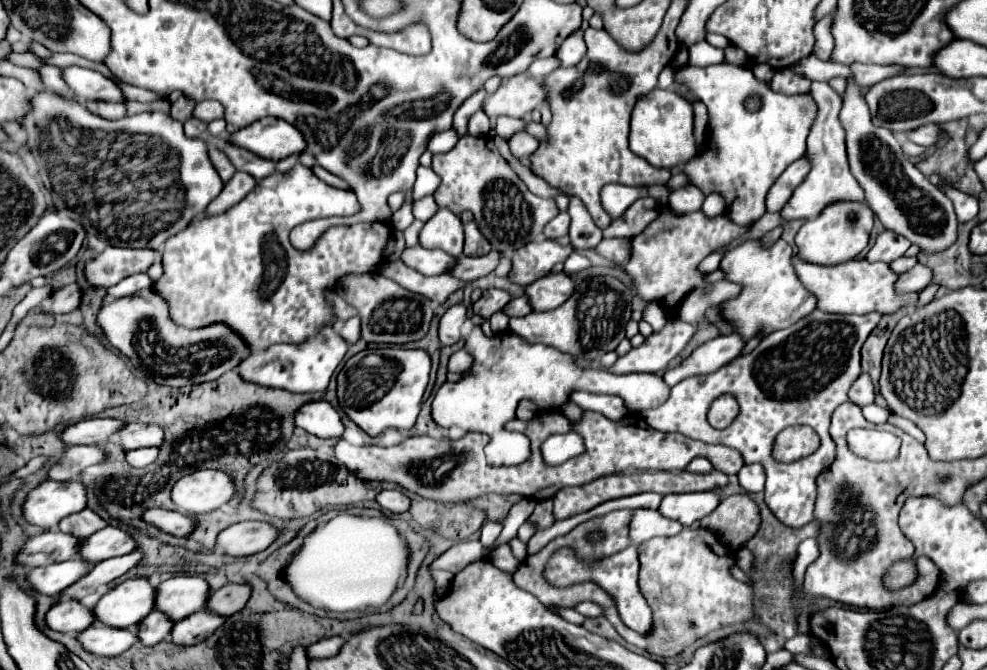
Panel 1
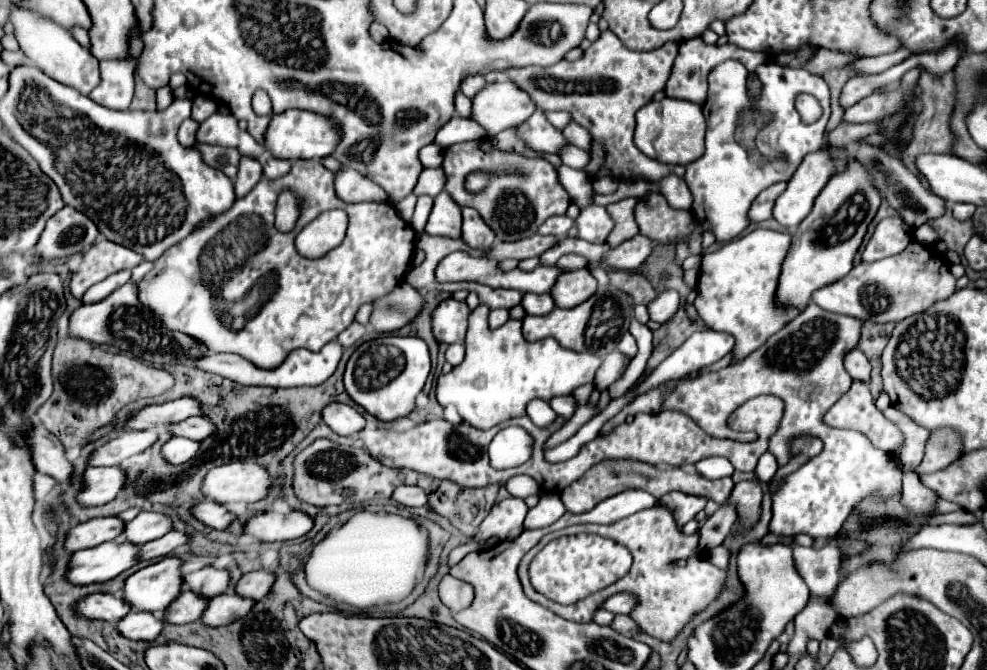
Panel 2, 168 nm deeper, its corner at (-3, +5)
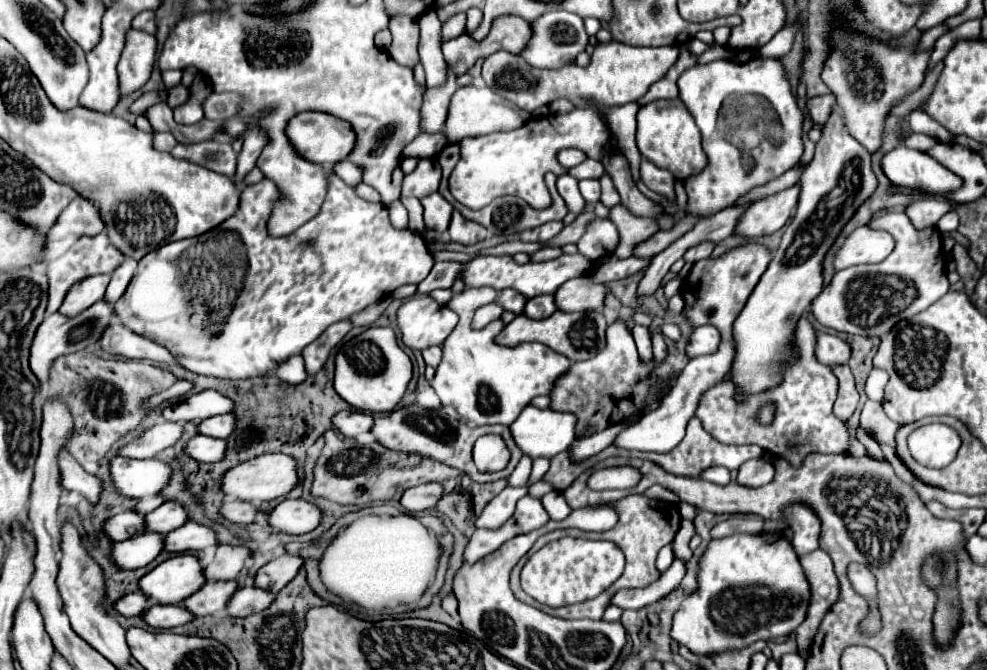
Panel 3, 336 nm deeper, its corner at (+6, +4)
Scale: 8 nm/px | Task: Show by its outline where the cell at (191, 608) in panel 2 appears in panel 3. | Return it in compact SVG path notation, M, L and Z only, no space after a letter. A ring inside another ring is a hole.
M209 581L209 585L201 589L201 593L193 593L193 597L187 597L183 605L187 609L193 609L197 617L217 615L225 611L227 601L233 597L237 589L239 589L237 581Z

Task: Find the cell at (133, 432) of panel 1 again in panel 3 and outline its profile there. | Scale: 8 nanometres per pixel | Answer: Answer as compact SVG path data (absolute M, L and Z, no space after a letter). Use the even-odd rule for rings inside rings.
M227 413L227 415L217 415L217 417L209 417L201 421L199 433L227 439L235 431L235 427L237 427L237 417L233 413Z

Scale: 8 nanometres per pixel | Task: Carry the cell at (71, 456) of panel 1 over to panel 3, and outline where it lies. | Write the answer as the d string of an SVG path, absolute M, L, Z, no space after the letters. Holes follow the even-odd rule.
M163 421L157 423L155 427L147 429L137 441L129 443L125 449L121 449L119 455L129 455L129 457L157 457L161 451L173 447L181 437L183 437L183 425Z

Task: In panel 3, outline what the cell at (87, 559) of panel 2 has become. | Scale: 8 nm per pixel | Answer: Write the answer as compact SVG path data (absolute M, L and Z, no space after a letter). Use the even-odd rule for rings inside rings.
M137 533L127 541L113 545L113 559L121 569L139 569L149 565L165 547L159 533Z

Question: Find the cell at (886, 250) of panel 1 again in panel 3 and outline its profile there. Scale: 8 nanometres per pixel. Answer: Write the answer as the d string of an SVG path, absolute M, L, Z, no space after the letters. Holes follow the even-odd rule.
M869 227L855 229L845 243L837 249L833 267L835 271L847 269L851 265L863 265L863 263L879 263L883 261L891 251L895 249L895 239L887 231L875 231Z

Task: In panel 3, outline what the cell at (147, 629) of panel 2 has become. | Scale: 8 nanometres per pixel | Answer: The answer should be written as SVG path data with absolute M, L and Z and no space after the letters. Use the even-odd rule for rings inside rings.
M153 603L143 613L143 619L147 621L147 625L151 625L155 629L171 629L171 627L179 627L179 625L185 625L185 623L193 621L195 615L191 611L187 611L181 603L179 605Z

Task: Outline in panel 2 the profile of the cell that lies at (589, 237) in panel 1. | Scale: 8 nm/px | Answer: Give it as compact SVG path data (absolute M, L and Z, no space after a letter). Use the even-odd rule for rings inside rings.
M586 206L576 218L578 238L586 242L606 242L606 236L610 234L612 226L614 222L602 206Z

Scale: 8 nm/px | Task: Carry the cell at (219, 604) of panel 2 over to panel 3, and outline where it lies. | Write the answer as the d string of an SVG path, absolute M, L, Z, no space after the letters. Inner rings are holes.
M241 587L233 595L233 601L229 601L229 609L225 609L225 613L233 617L249 617L253 613L269 609L273 601L275 601L275 593L271 591L259 587Z

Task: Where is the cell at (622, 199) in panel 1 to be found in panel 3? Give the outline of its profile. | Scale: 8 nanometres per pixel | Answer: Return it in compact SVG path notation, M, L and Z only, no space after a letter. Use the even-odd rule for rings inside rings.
M585 179L579 183L579 189L581 189L581 195L587 203L597 203L599 197L601 197L601 185L599 181L595 179Z

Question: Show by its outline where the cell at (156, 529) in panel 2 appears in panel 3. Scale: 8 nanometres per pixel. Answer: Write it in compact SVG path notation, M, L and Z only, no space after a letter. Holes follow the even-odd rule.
M167 501L161 507L157 507L155 511L145 515L145 527L147 531L155 531L155 533L169 533L179 529L181 525L185 525L189 521L189 511L177 503L177 501Z

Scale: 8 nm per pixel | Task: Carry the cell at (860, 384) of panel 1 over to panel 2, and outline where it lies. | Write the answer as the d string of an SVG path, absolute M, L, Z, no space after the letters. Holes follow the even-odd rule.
M860 350L848 352L846 358L844 358L844 366L846 366L848 374L852 376L852 380L858 380L858 382L870 382L872 366L870 366L870 362L866 360L866 356L864 356Z

